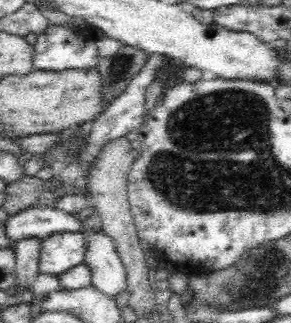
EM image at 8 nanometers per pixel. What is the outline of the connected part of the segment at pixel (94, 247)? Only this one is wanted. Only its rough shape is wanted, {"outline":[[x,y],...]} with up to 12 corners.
{"outline":[[104,230],[80,231],[91,284],[115,301],[127,275]]}

